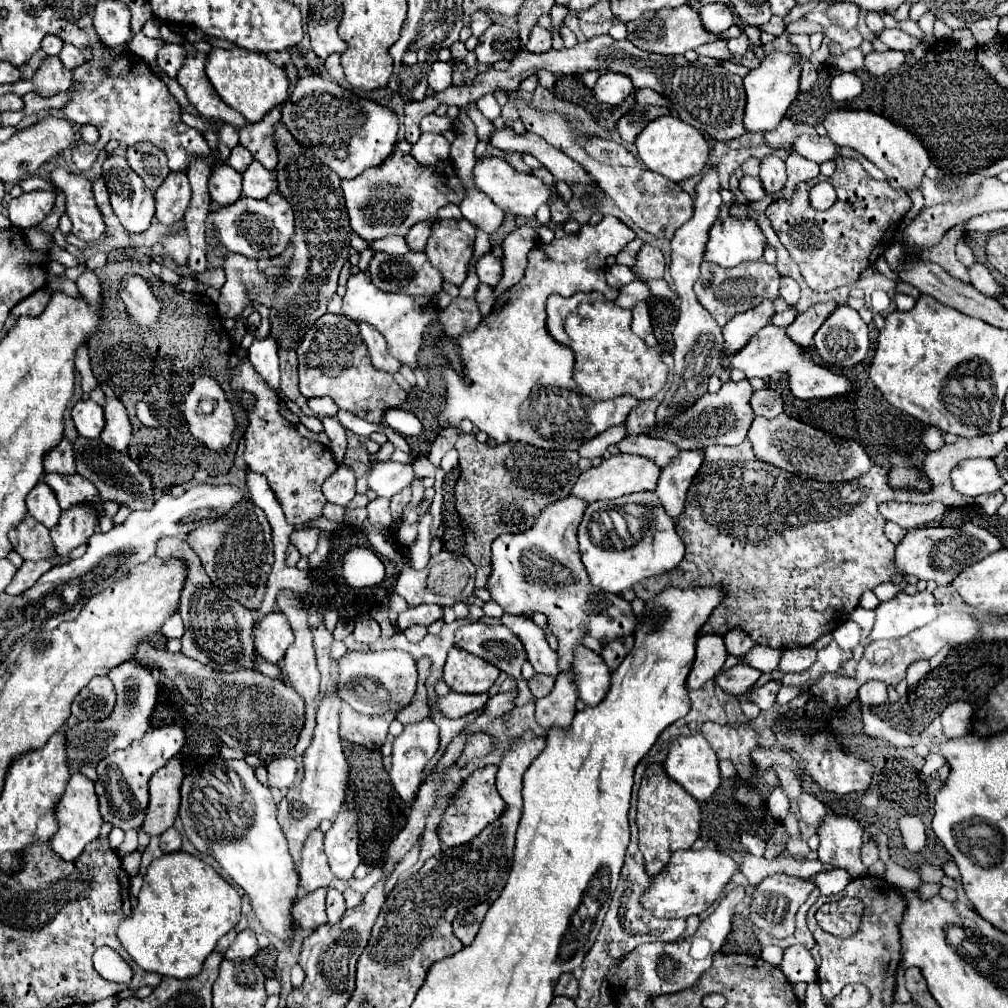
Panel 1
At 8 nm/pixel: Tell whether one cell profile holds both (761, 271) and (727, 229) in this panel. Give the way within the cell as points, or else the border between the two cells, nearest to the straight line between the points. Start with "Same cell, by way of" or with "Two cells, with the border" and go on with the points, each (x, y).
Two cells, with the border (704, 261), (715, 262), (718, 266), (726, 268), (733, 268), (742, 262), (763, 259)

